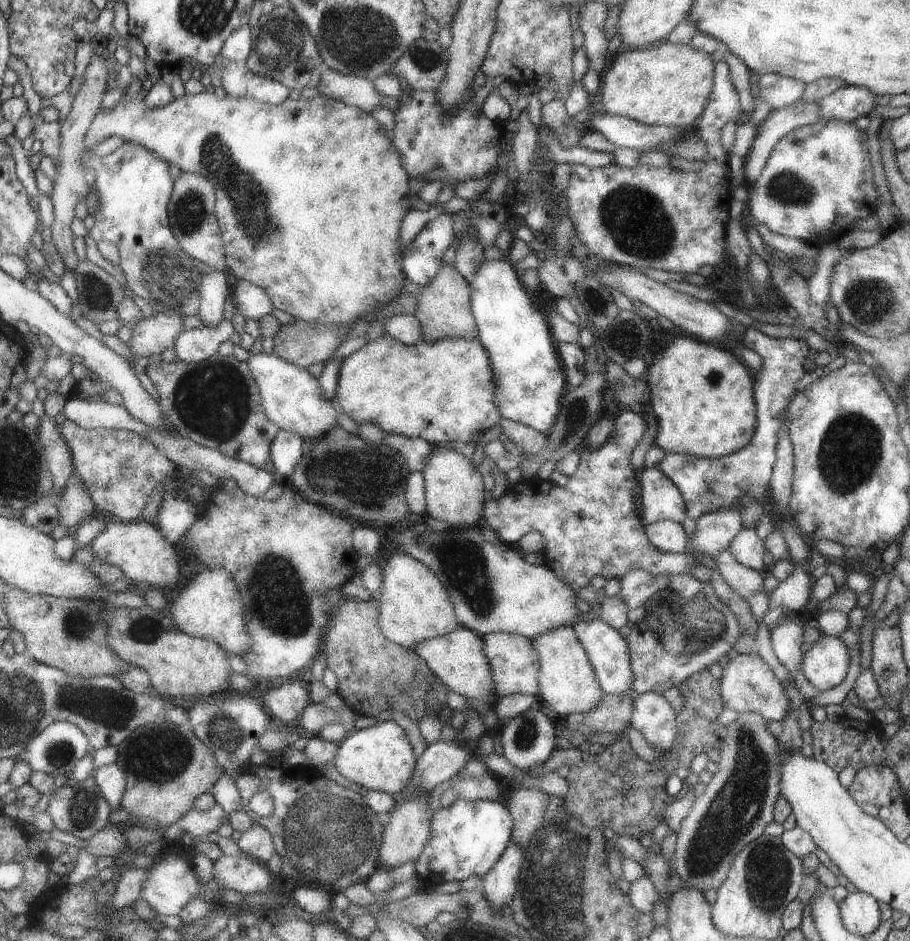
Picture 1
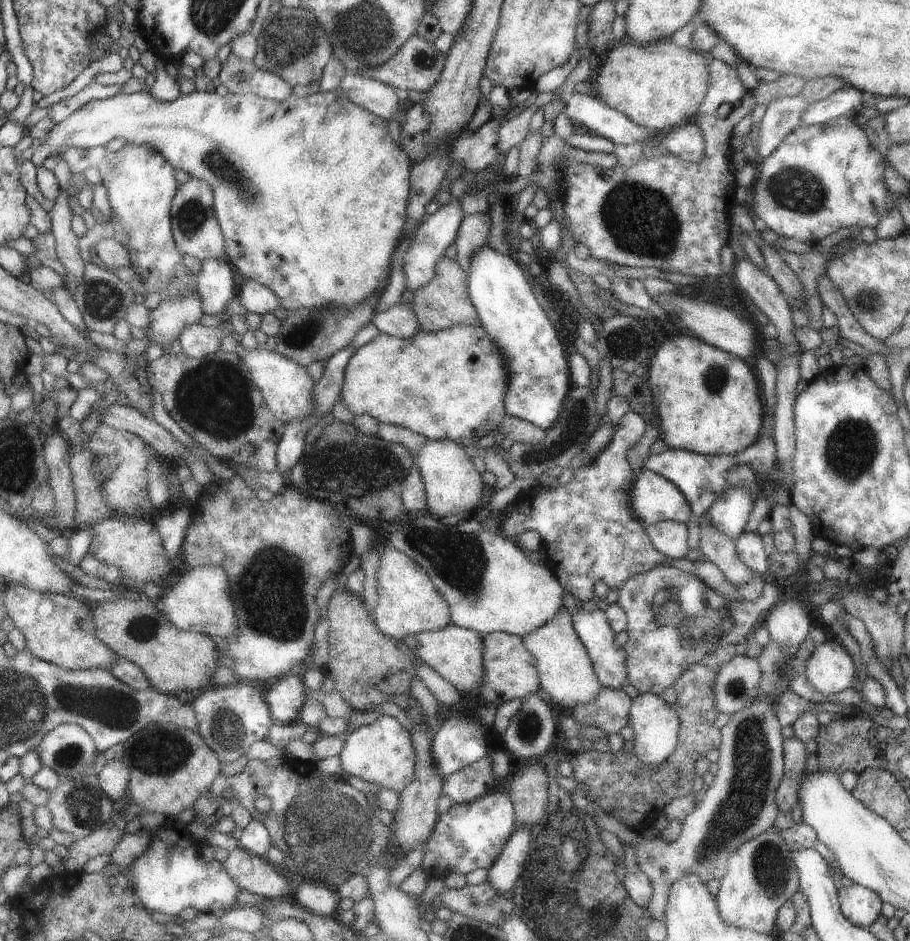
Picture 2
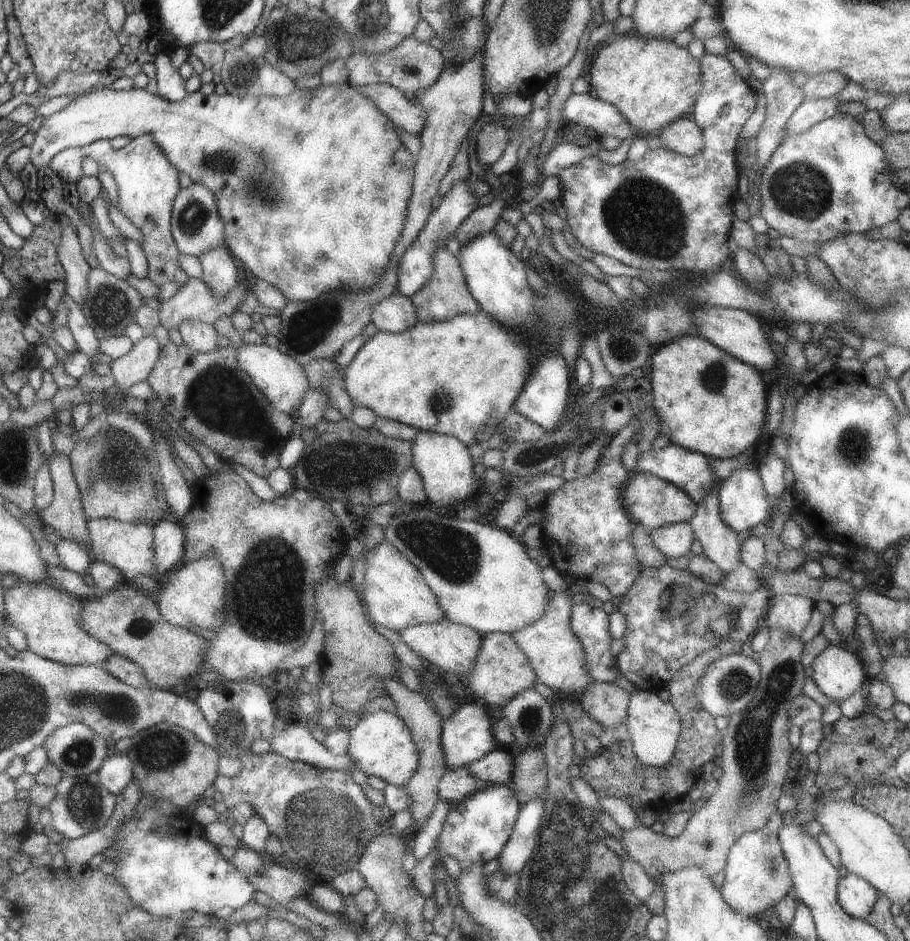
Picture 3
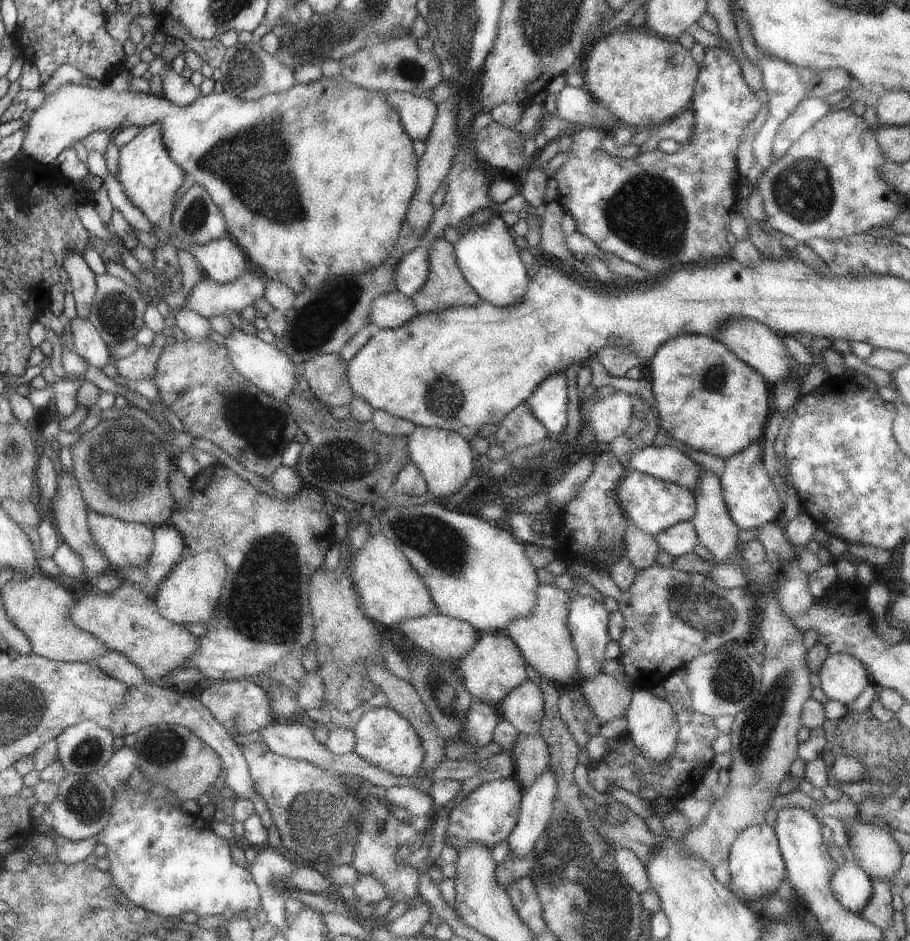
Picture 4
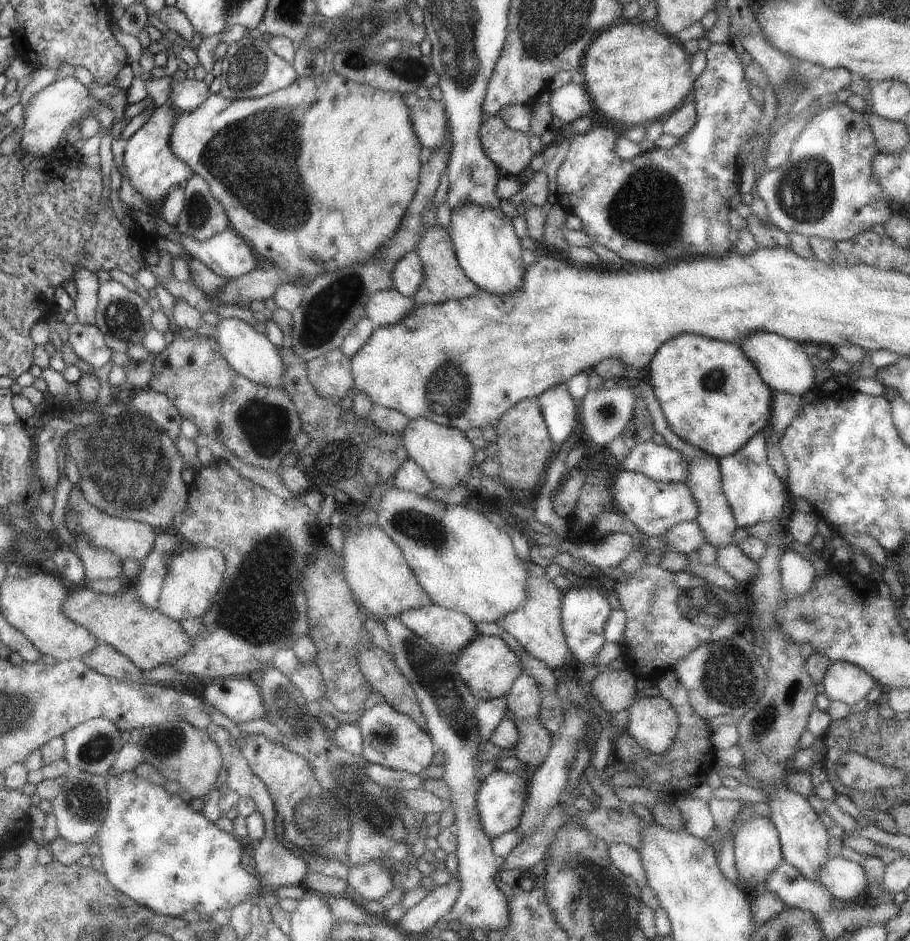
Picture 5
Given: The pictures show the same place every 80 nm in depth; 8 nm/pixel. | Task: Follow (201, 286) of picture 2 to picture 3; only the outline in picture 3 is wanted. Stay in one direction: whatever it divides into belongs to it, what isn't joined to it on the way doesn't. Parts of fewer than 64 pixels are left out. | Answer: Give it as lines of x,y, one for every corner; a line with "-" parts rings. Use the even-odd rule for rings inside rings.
225,245
213,248
198,257
203,268
200,280
215,297
223,297
238,283
238,266

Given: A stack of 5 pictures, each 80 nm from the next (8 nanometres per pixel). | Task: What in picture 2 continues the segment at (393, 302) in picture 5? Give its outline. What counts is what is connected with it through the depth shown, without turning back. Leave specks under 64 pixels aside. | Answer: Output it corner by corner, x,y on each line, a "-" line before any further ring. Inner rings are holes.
396,303
374,316
374,324
380,333
401,339
412,339
419,332
419,322
410,305

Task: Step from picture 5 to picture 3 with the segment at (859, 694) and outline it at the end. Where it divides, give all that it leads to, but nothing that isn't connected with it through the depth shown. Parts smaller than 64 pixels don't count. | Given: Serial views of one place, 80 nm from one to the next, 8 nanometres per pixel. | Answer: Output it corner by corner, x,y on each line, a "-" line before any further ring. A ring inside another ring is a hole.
828,645
812,663
812,678
820,692
841,702
858,692
867,678
856,652
842,645

